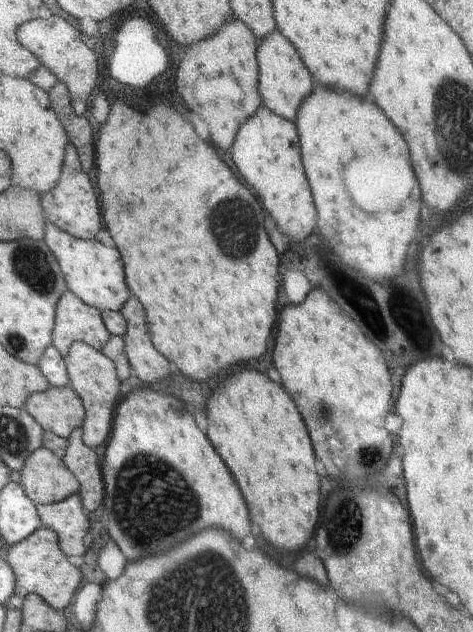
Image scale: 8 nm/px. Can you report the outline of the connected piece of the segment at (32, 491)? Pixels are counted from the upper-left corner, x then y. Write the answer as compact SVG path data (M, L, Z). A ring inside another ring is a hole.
M46 446L26 461L21 483L38 505L62 502L81 490L81 481L66 461Z

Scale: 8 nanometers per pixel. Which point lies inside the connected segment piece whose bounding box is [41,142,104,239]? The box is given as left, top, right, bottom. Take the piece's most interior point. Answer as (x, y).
(72, 204)

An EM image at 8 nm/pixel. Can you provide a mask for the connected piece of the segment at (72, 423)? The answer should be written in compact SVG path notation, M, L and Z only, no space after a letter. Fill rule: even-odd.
M51 386L44 392L34 393L29 396L26 408L32 413L32 416L36 418L46 431L55 432L68 440L70 440L73 432L76 431L77 428L83 428L86 417L88 416L85 401L78 394L78 391L72 386Z

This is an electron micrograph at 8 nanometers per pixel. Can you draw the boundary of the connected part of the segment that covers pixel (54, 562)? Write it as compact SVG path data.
M44 526L36 530L28 539L12 546L7 554L7 561L17 574L16 594L27 597L36 593L45 597L55 609L63 611L74 602L74 596L86 582L88 572L70 562L70 558L61 547L61 537L54 529Z

